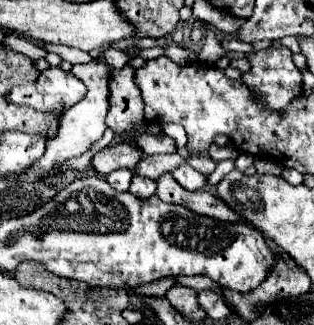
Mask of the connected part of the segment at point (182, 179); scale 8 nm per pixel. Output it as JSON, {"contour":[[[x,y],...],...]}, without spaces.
{"contour":[[[181,164],[173,170],[173,178],[185,188],[185,190],[201,190],[207,182],[207,176],[201,176],[201,172],[197,172],[195,168],[191,168],[189,164]]]}

